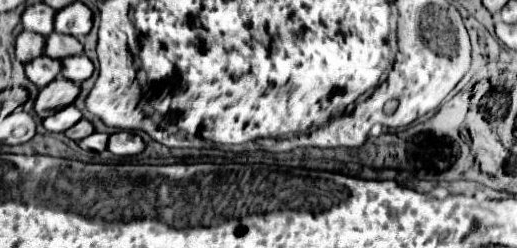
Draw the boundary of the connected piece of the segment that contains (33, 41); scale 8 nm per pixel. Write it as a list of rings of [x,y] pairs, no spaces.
[[[22,31],[16,39],[16,59],[20,63],[28,63],[34,57],[42,55],[42,49],[44,49],[44,37],[38,33]]]

